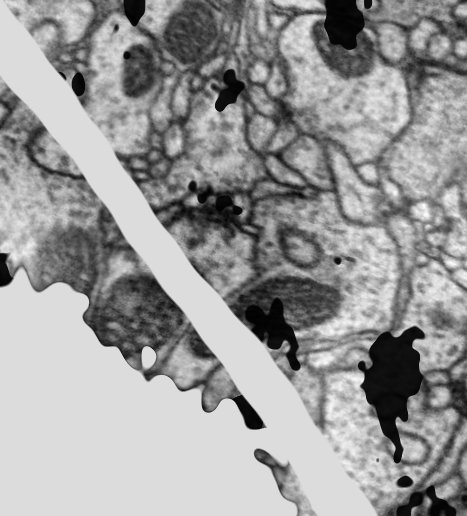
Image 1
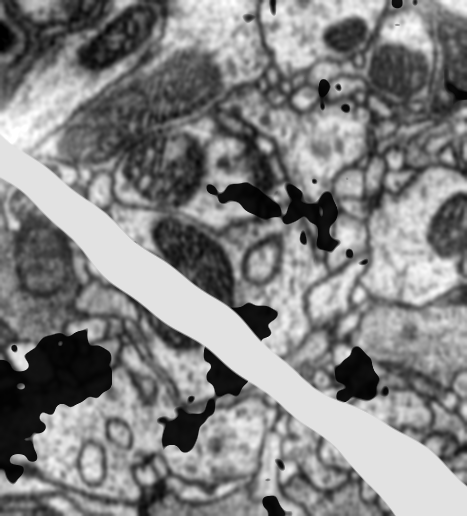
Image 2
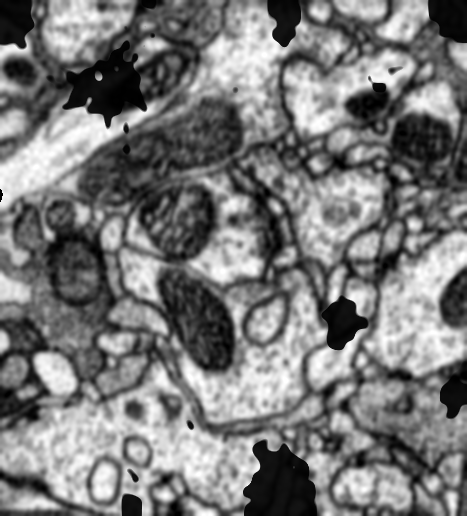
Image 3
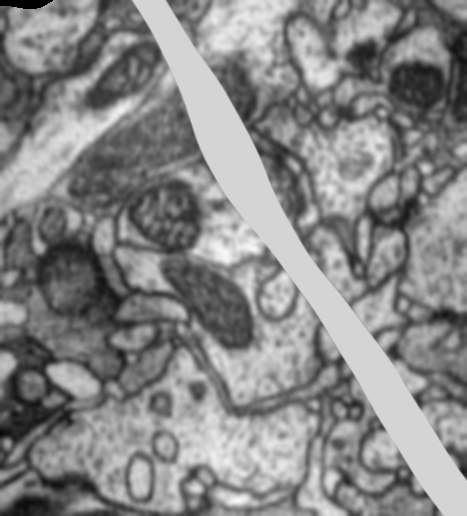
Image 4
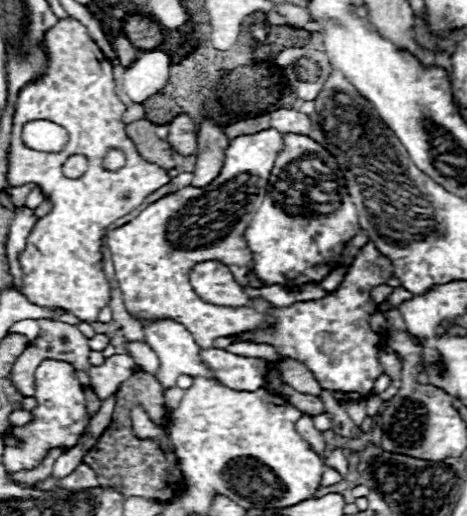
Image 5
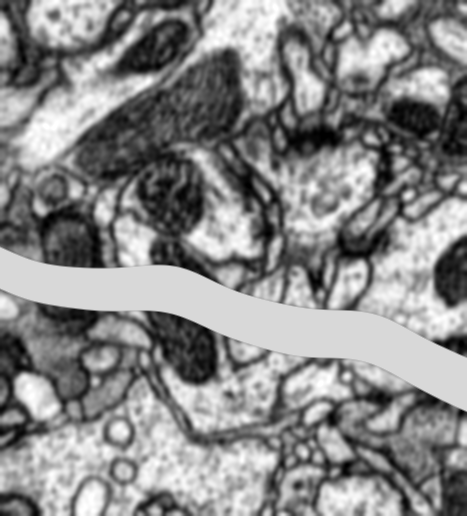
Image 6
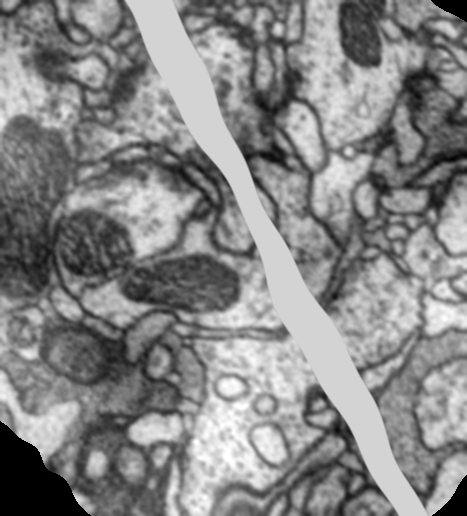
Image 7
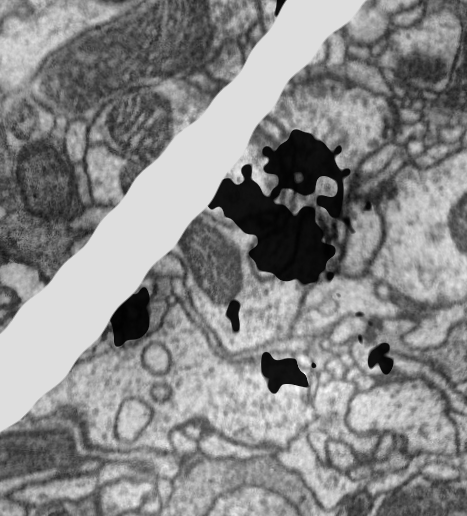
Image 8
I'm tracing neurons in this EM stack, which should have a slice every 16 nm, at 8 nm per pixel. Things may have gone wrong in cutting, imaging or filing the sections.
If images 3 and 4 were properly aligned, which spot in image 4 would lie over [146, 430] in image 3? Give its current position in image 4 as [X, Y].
[172, 424]

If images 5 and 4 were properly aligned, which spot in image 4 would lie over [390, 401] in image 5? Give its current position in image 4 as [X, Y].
[397, 104]

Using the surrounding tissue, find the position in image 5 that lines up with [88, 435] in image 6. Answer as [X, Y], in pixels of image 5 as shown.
[111, 129]

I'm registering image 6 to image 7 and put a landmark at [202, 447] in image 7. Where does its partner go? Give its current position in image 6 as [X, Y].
[44, 447]

